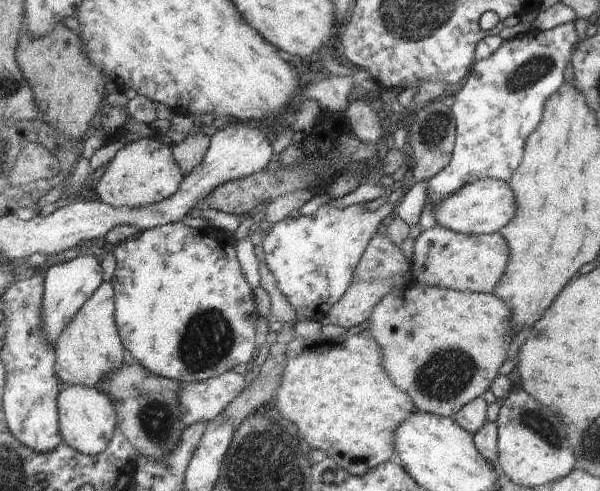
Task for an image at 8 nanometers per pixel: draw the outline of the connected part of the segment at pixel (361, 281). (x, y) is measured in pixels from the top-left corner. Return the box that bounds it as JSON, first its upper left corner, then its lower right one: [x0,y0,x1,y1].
[321,235,409,332]

